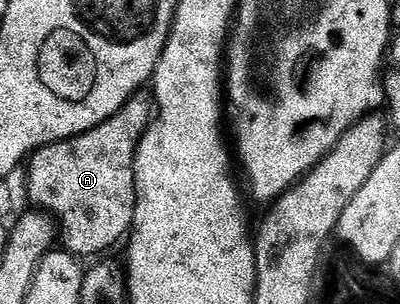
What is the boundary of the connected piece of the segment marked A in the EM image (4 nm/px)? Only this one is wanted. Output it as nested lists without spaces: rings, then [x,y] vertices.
[[[138,92],[126,105],[120,109],[114,116],[110,116],[102,124],[98,124],[94,128],[90,128],[86,132],[82,132],[73,138],[67,138],[61,142],[55,142],[49,146],[43,146],[41,150],[35,151],[27,159],[26,171],[28,170],[28,194],[26,190],[26,198],[29,198],[33,207],[39,208],[46,214],[53,215],[58,223],[58,234],[62,239],[63,249],[69,254],[75,254],[81,259],[88,260],[91,254],[100,254],[103,250],[108,250],[111,246],[116,246],[120,241],[123,243],[129,237],[132,224],[136,220],[136,149],[140,147],[142,136],[148,130],[149,124],[156,113],[156,103],[153,95],[148,92]]]

